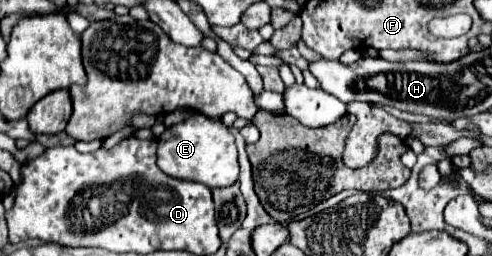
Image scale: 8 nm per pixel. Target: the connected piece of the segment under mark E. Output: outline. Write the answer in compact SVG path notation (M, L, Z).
M195 113L189 119L169 127L159 137L157 165L169 177L183 179L183 181L197 181L207 185L209 189L229 187L237 181L239 175L237 147L227 125L221 119L211 119L201 113Z

